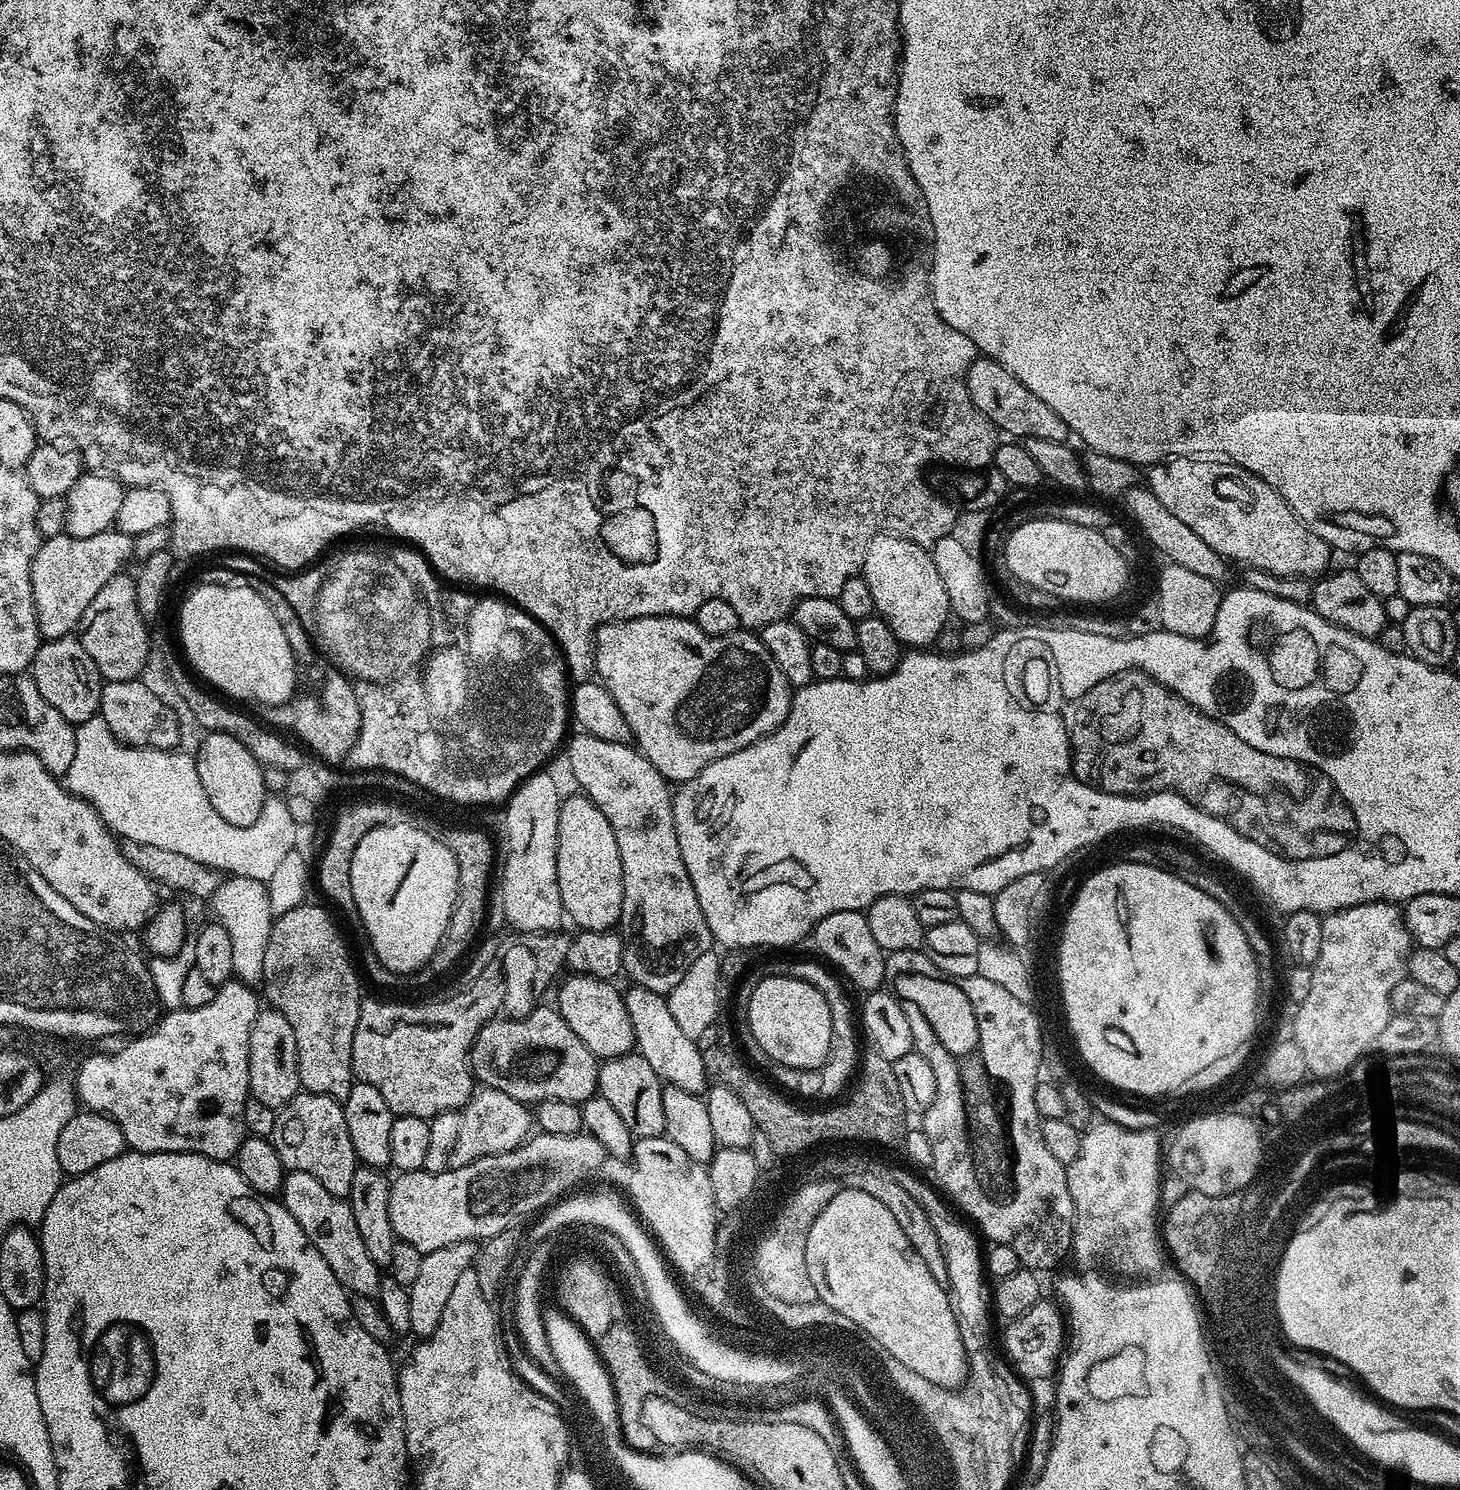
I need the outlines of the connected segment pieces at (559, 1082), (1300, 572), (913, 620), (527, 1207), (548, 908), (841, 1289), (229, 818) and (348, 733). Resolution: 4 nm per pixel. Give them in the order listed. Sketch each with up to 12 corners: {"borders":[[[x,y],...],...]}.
{"borders":[[[552,1006],[495,1018],[483,1087],[535,1106],[598,1092],[598,1057]],[[1173,456],[1146,486],[1229,562],[1319,578],[1334,550],[1264,480]],[[890,532],[864,581],[901,645],[935,645],[950,620],[931,551]],[[540,1132],[446,1172],[402,1172],[388,1213],[422,1253],[483,1242],[606,1161]],[[547,771],[507,797],[500,908],[517,933],[565,923],[562,791]],[[841,1187],[810,1228],[828,1304],[943,1388],[967,1381],[949,1293],[894,1214]],[[230,734],[194,752],[202,790],[230,826],[250,828],[264,768]],[[353,681],[279,709],[295,739],[332,766],[347,761],[360,730]]]}

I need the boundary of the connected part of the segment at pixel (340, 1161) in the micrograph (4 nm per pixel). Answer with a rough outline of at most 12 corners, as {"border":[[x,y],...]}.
{"border":[[299,1091],[276,1113],[288,1172],[347,1197],[358,1167],[343,1103]]}

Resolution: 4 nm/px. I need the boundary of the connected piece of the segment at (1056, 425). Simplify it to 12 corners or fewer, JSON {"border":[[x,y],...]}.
{"border":[[978,358],[968,401],[1012,438],[1065,442],[1066,422],[1010,370]]}

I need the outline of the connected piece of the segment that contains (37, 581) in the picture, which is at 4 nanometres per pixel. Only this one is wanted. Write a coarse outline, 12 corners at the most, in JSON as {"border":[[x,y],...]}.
{"border":[[115,528],[43,539],[31,593],[44,640],[71,636],[135,553]]}

